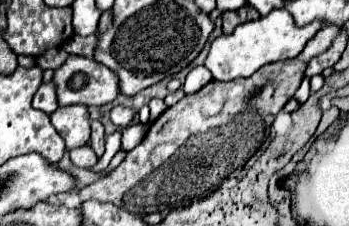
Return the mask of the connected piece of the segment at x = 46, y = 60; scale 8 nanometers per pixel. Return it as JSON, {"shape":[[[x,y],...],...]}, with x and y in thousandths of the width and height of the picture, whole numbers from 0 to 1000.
{"shape":[[[149,217],[149,226],[126,235],[126,243],[115,243],[115,252],[103,261],[103,288],[126,296],[126,305],[160,305],[160,296],[172,296],[195,252],[201,252],[201,243],[195,243],[189,226],[178,226],[178,217]]]}

